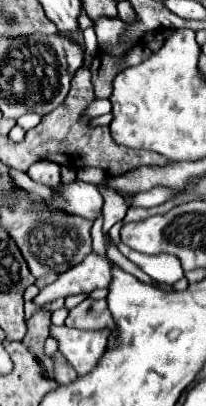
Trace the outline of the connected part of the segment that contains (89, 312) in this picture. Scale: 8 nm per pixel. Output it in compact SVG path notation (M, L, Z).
M85 298L79 306L75 306L73 310L69 310L69 316L65 320L65 326L79 328L79 330L107 328L111 332L109 344L115 344L115 324L113 322L115 320L113 320L113 316L111 316L105 300Z

